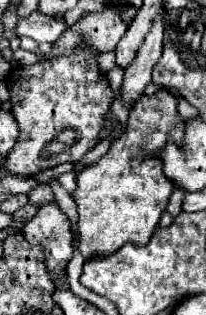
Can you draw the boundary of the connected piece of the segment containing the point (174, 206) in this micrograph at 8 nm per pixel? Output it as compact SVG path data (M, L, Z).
M176 189L176 191L172 193L170 203L168 203L168 211L170 211L174 217L182 211L182 199L184 199L184 195L186 195L186 193L188 193L188 191L184 191L184 189Z

